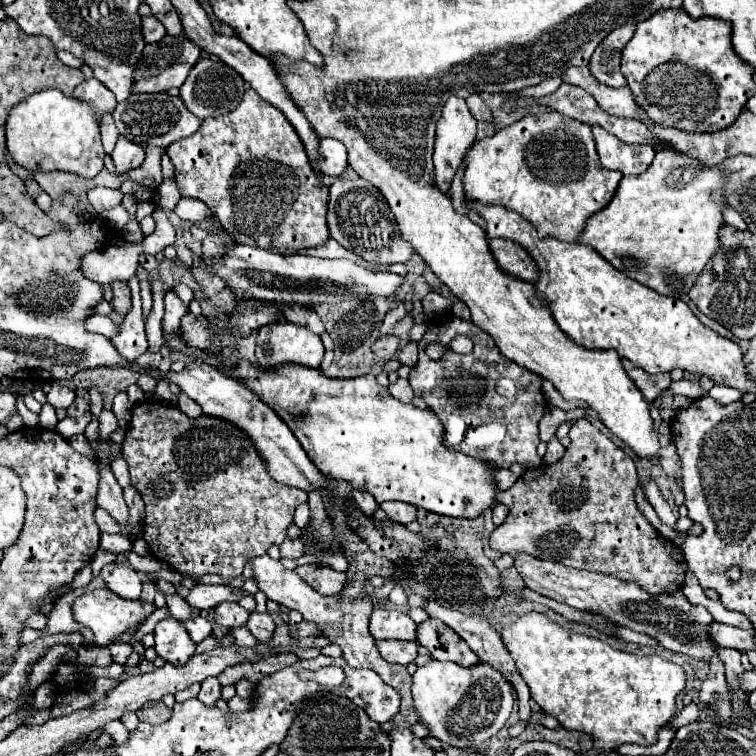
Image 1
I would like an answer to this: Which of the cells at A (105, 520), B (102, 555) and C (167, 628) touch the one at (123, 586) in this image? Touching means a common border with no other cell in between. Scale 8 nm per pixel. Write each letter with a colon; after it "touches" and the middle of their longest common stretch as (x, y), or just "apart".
A: apart
B: touches (106, 564)
C: apart

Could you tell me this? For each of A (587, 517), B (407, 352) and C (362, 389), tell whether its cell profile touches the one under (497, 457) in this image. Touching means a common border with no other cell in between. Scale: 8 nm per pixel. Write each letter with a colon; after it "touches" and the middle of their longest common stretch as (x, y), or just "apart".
A: touches (535, 466)
B: touches (417, 355)
C: touches (455, 450)

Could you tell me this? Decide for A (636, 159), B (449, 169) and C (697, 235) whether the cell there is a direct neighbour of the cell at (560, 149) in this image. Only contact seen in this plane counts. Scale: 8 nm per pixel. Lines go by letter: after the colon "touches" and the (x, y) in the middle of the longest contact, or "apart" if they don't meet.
A: touches (599, 158)
B: touches (468, 148)
C: touches (600, 209)

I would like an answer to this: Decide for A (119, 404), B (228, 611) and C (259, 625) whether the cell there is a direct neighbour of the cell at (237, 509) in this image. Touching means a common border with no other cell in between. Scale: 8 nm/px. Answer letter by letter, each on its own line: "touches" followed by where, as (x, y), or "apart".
A: touches (130, 417)
B: apart
C: apart

